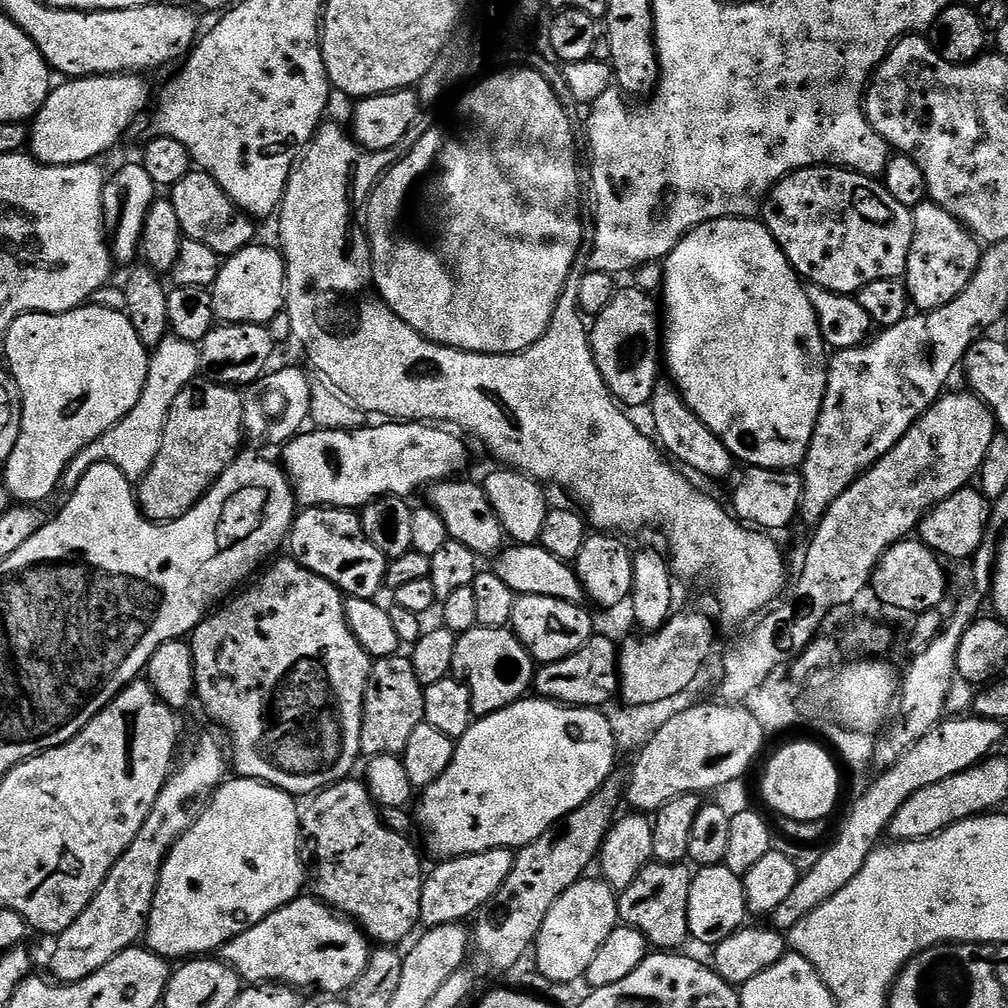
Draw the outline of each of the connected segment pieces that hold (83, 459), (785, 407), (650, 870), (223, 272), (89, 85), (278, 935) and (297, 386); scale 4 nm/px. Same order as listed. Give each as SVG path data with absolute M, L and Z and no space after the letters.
M176 337L164 339L153 351L149 359L149 382L144 388L141 402L127 415L113 426L106 434L98 437L90 446L86 446L75 456L61 476L61 485L65 493L72 493L78 482L85 476L91 466L110 464L118 466L133 484L149 472L161 449L161 438L164 433L165 420L169 416L170 406L177 400L178 394L193 383L199 373L199 347Z
M756 218L712 220L692 232L687 232L678 242L678 246L674 246L671 254L664 257L662 267L664 267L662 360L666 365L666 372L672 375L670 380L676 392L683 397L687 408L724 443L724 449L732 455L733 461L740 463L741 460L748 468L765 468L770 472L799 469L803 465L805 454L808 453L810 438L818 422L818 414L828 381L829 362L816 315L810 306L805 281L801 280L790 266L786 254L782 254L778 242L774 242L768 227Z
M648 864L625 892L619 893L620 924L641 932L649 945L656 950L680 950L684 943L689 943L688 935L688 903L690 902L690 886L694 875L691 867L678 864Z
M253 242L247 248L238 250L233 256L227 257L221 263L218 278L212 283L212 305L217 321L225 324L262 324L267 326L270 318L286 308L286 285L288 275L284 269L283 255L275 247L267 248L261 242Z
M140 74L123 76L81 76L68 78L57 83L49 92L46 102L40 107L30 124L27 147L33 160L50 166L67 164L86 164L99 161L103 152L108 152L128 131L132 123L144 112L148 104L148 88L144 85L145 77Z
M304 894L291 900L284 908L271 912L258 926L247 928L219 949L218 956L229 968L239 974L241 981L249 985L290 984L293 988L307 990L317 988L324 994L344 994L360 975L368 969L370 941L353 921L335 913L326 904L311 895Z
M298 368L271 371L249 385L243 393L243 424L245 435L250 436L248 442L254 446L279 447L297 435L311 415L311 385L311 379L308 380Z

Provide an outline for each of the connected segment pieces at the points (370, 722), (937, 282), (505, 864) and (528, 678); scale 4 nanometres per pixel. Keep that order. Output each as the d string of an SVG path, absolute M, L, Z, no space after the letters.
M407 655L382 656L373 663L362 714L360 750L365 757L400 756L404 753L410 734L424 723L424 690Z
M919 204L912 213L914 238L910 246L910 258L906 283L911 307L917 313L933 312L942 306L952 304L974 278L980 266L981 245L964 225L937 204Z
M492 848L488 852L479 852L478 854L470 854L469 856L458 856L455 858L445 859L437 866L433 872L427 873L424 885L422 886L422 902L420 903L420 924L425 929L441 928L447 924L458 924L475 917L476 913L488 903L494 900L498 894L498 890L502 886L502 882L506 882L506 878L512 869L513 853L507 848Z
M474 627L456 641L453 673L470 690L472 715L489 716L503 708L509 708L518 700L525 699L524 692L534 684L534 661L528 649L521 644L515 632L508 628Z

